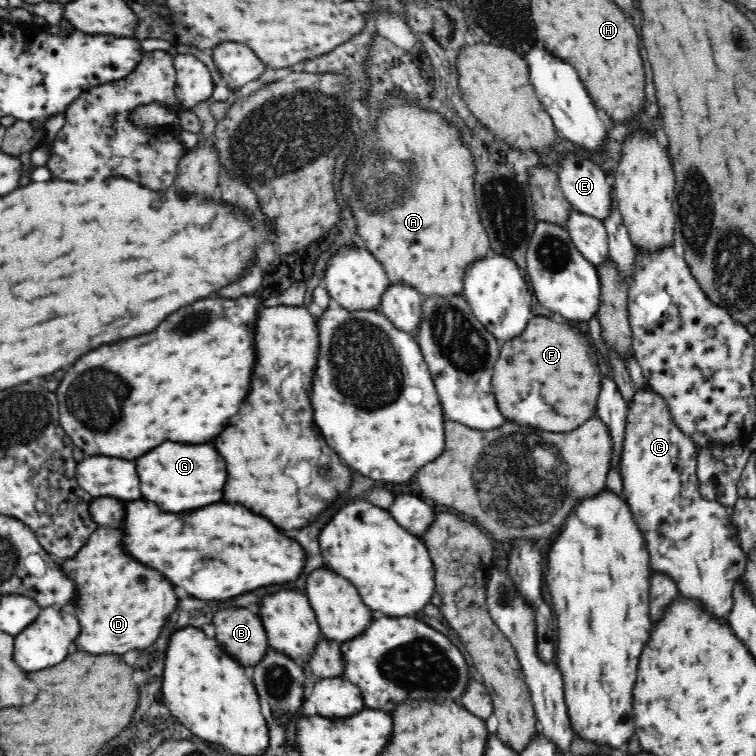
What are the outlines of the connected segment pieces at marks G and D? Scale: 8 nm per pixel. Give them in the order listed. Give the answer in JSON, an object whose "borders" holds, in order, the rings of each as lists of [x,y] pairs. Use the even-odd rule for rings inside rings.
{"borders":[[[[164,442],[138,462],[142,494],[164,512],[186,512],[216,504],[222,500],[228,478],[224,458],[212,444],[176,444]]],[[[100,526],[92,536],[89,536],[76,556],[60,562],[60,567],[64,568],[64,574],[68,574],[78,584],[78,592],[84,602],[84,606],[76,610],[82,628],[82,634],[76,642],[82,644],[86,652],[124,654],[128,652],[128,648],[146,648],[158,640],[168,616],[178,608],[178,596],[174,592],[174,586],[158,570],[144,566],[142,562],[134,560],[132,554],[128,554],[128,550],[124,548],[122,528],[108,530]]]]}

